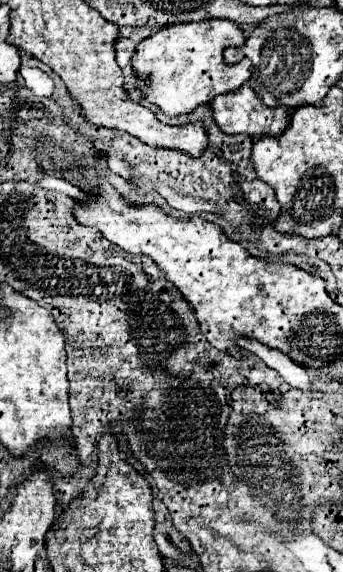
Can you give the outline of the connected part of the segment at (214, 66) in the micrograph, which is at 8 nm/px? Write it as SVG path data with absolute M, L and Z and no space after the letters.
M202 20L202 22L160 28L156 34L144 38L138 44L138 52L132 58L132 68L134 68L136 80L138 80L136 88L148 102L156 104L166 116L190 114L198 106L210 104L212 98L216 98L218 94L228 94L228 92L238 90L250 78L250 66L252 66L250 60L242 60L240 68L230 68L228 64L224 64L224 58L222 58L222 52L226 48L242 46L244 42L246 42L246 38L242 36L242 30L238 28L238 24L234 24L230 20Z

